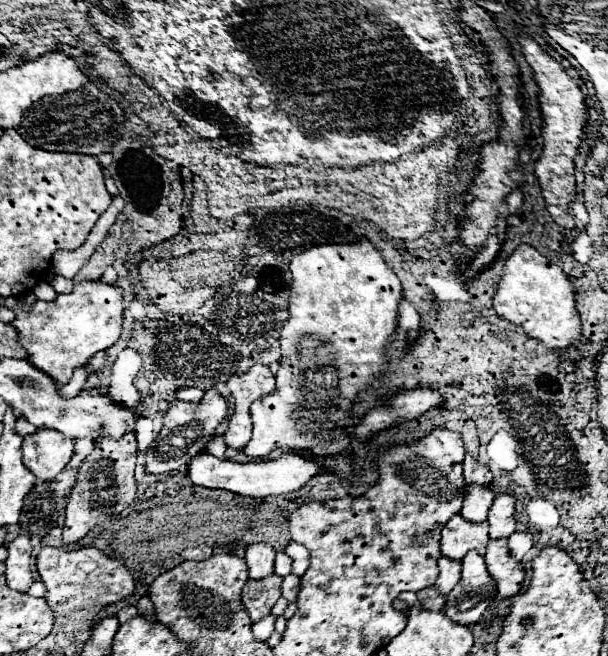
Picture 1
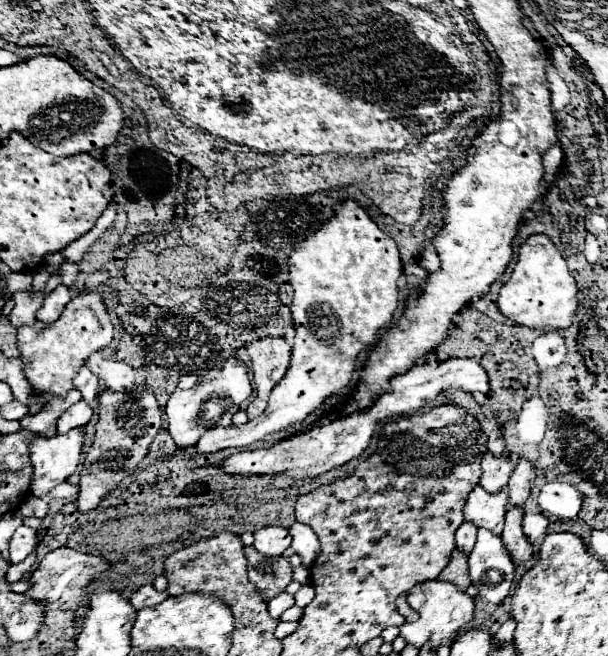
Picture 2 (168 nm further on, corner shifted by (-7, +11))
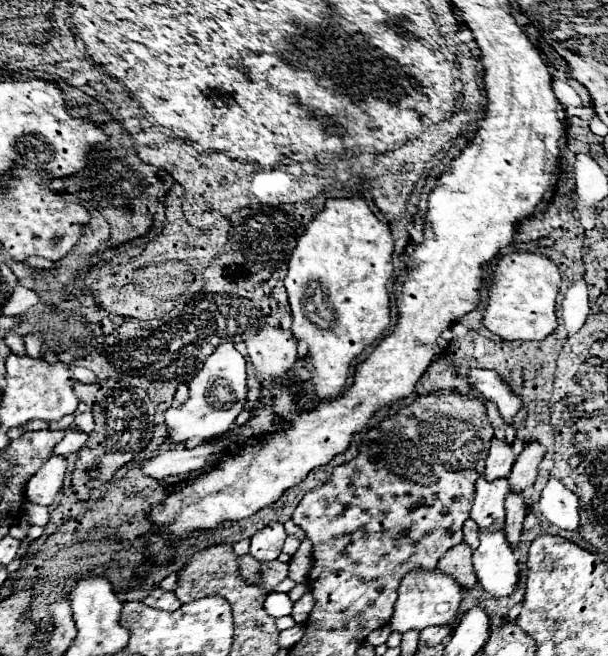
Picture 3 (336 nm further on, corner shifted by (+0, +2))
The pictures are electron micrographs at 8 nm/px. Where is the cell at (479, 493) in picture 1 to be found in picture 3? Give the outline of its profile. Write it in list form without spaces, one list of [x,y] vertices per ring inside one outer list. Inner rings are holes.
[[[493,440],[483,474],[485,474],[485,478],[489,478],[489,482],[497,480],[497,478],[507,478],[509,472],[511,472],[513,462],[515,462],[513,448],[509,444],[505,444],[505,442]]]

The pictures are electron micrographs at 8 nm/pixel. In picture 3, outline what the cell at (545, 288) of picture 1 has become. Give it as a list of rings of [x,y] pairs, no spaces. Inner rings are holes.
[[[513,252],[497,262],[483,324],[503,340],[543,340],[557,328],[555,298],[561,284],[557,264],[545,254]]]

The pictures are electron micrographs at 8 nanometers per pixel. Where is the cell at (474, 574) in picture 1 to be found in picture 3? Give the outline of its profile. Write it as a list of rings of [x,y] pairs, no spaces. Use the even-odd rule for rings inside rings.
[[[503,530],[479,532],[479,548],[473,552],[473,568],[479,586],[493,598],[507,598],[517,584],[519,566]]]

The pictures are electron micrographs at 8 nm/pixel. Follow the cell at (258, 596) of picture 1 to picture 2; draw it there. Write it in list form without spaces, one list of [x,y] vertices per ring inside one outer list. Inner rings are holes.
[[[246,547],[248,579],[258,587],[264,601],[270,601],[276,593],[282,593],[292,581],[292,565],[284,557],[264,557],[254,547]]]

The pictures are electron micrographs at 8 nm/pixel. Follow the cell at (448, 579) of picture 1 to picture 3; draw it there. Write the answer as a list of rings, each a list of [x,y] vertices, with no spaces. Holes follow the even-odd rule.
[[[467,520],[463,526],[463,542],[469,544],[473,550],[479,546],[479,528],[473,520]]]

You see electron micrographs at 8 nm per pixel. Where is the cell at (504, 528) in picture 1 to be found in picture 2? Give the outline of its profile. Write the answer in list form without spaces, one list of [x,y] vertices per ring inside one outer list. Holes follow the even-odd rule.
[[[528,459],[518,461],[518,465],[508,481],[508,489],[510,489],[508,505],[524,505],[526,503],[536,475],[538,475],[538,469],[532,461],[528,461]]]

